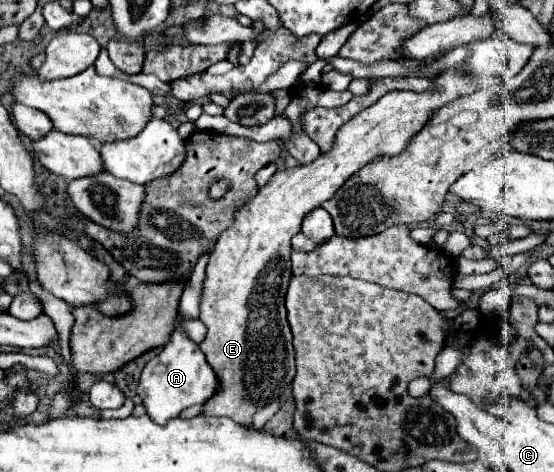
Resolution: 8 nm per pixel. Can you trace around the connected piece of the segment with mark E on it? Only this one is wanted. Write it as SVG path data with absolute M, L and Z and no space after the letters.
M447 71L435 79L437 91L389 91L379 101L351 117L335 137L329 153L309 165L277 171L259 193L237 211L235 223L225 229L211 253L201 295L199 319L207 327L199 349L219 379L213 397L203 403L201 415L227 415L235 423L253 427L253 415L287 391L295 377L295 353L285 311L285 293L291 281L291 237L299 233L303 217L331 199L333 193L377 155L403 153L441 105L469 95L479 87L475 77Z

